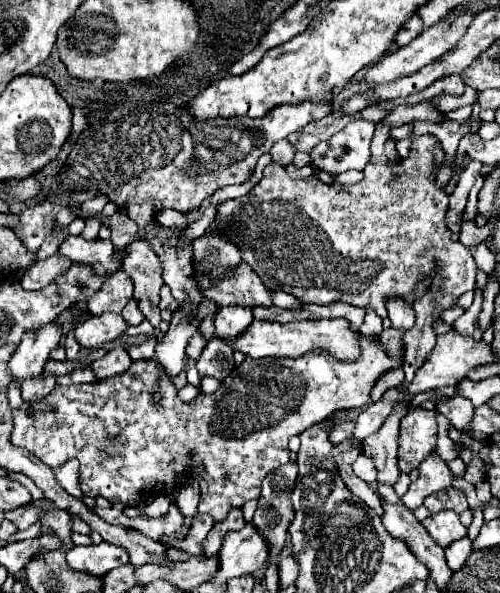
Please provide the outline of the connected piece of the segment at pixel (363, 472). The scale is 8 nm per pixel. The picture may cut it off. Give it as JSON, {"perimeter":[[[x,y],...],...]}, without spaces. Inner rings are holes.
{"perimeter":[[[360,455],[356,461],[354,461],[354,465],[352,465],[352,469],[354,469],[354,473],[360,477],[360,479],[364,479],[366,483],[376,483],[376,463],[374,463],[374,459],[372,457],[368,457],[368,455]]]}

